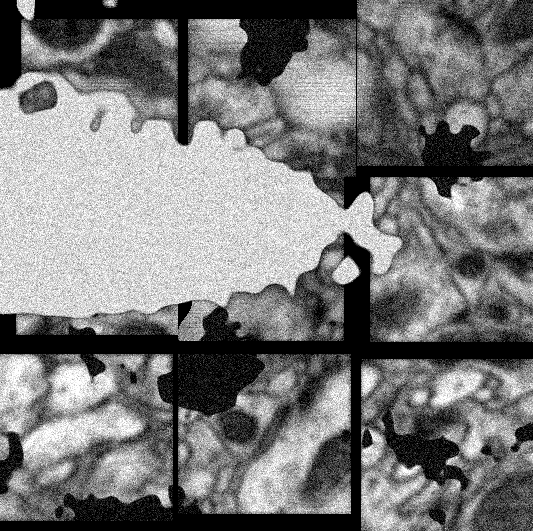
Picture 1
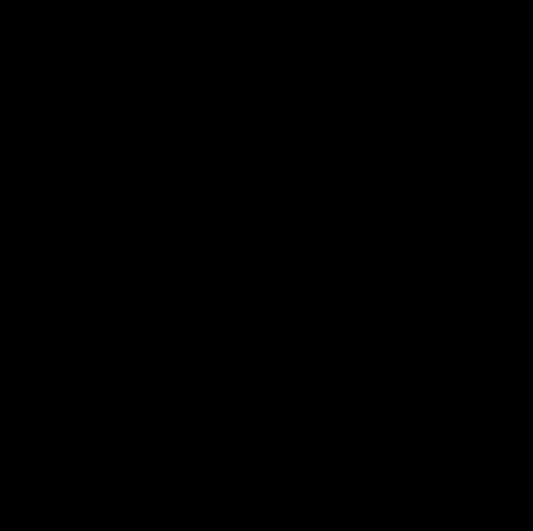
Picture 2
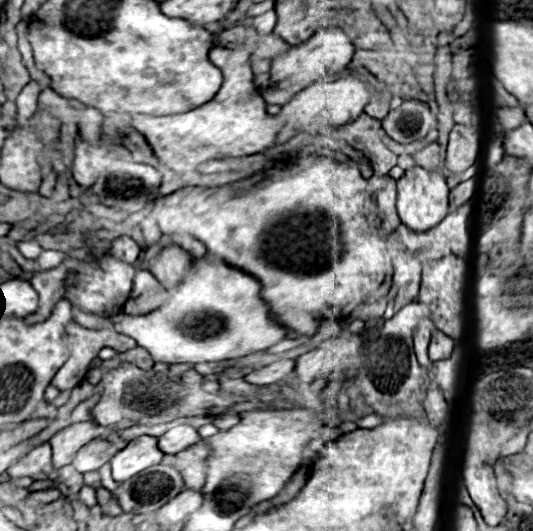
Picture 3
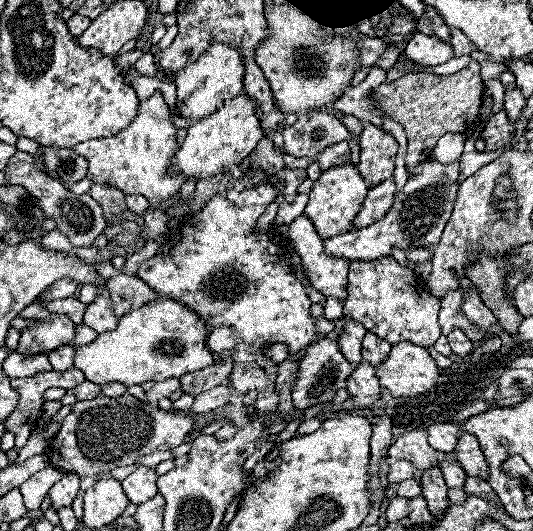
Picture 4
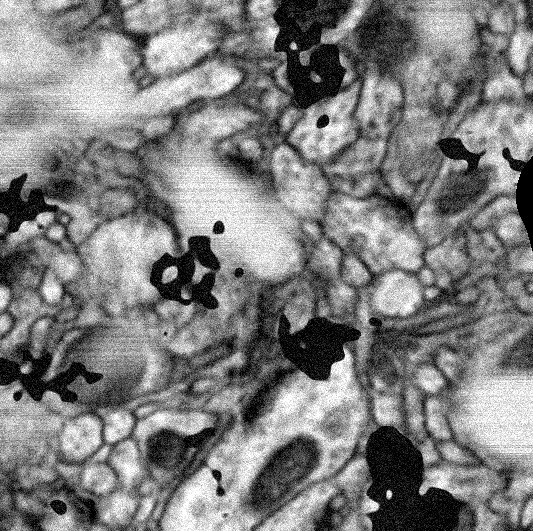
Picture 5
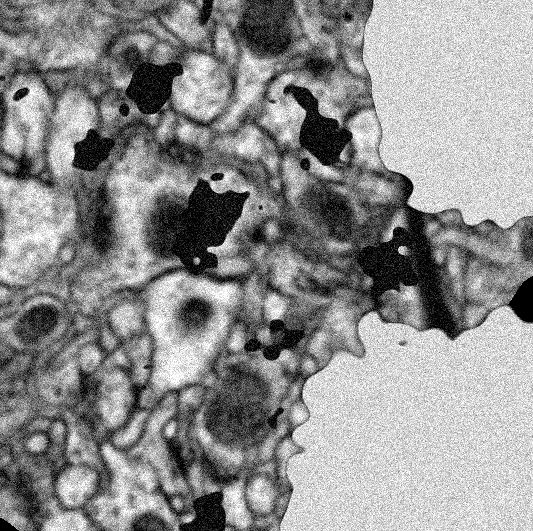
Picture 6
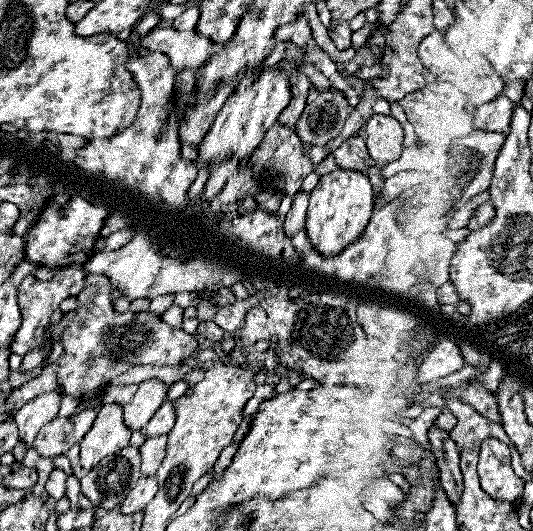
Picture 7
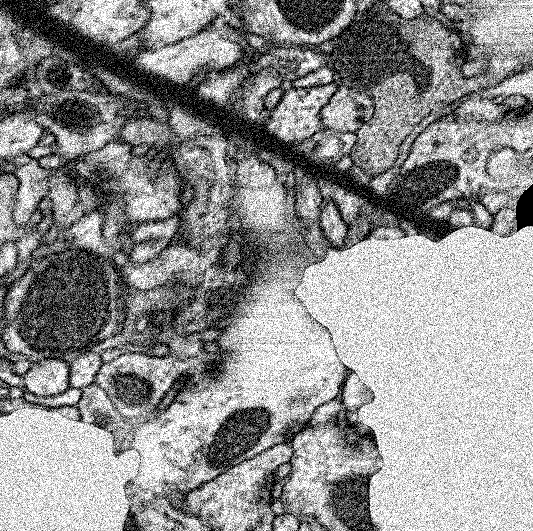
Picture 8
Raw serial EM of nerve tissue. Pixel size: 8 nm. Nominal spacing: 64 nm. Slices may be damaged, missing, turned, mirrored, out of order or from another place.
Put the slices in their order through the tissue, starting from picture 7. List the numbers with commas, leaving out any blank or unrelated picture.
7, 3, 6, 4, 5, 1, 8

